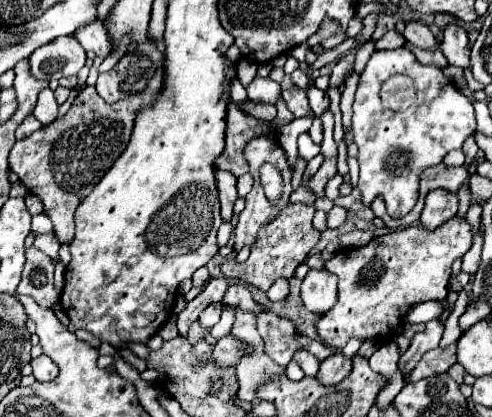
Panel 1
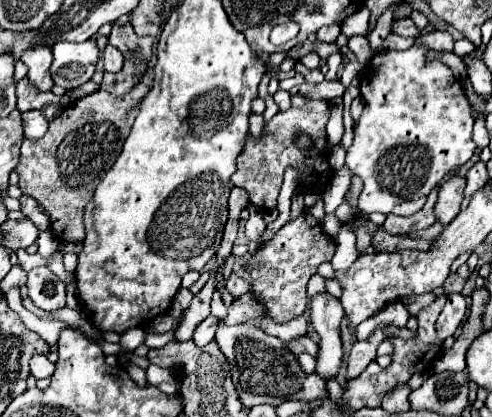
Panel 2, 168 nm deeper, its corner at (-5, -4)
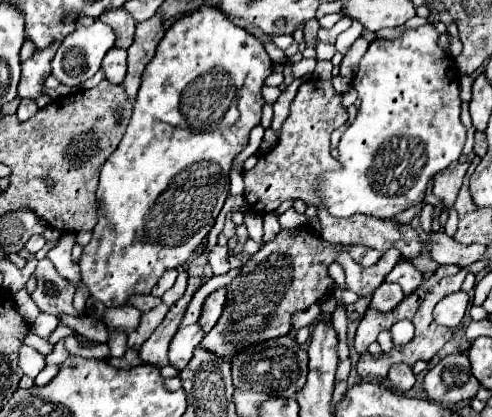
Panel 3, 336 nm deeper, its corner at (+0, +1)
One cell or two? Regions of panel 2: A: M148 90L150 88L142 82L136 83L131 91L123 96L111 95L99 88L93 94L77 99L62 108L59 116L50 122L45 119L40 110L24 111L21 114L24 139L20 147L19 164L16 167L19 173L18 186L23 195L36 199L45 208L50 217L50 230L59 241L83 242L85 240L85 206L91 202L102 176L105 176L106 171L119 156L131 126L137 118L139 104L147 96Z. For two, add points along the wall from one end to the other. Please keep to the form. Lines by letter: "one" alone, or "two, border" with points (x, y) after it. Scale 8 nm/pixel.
A: two, border (49, 122), (44, 133), (38, 138), (34, 140), (24, 138)

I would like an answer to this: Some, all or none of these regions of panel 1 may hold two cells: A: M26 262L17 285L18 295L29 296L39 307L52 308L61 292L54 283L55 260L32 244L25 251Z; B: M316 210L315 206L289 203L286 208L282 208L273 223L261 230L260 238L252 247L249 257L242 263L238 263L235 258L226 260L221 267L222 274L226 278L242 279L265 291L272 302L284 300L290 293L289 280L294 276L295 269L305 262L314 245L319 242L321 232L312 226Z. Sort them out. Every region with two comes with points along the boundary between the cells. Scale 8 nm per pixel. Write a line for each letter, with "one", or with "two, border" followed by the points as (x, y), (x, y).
A: one
B: two, border (288, 280), (280, 276), (265, 292)

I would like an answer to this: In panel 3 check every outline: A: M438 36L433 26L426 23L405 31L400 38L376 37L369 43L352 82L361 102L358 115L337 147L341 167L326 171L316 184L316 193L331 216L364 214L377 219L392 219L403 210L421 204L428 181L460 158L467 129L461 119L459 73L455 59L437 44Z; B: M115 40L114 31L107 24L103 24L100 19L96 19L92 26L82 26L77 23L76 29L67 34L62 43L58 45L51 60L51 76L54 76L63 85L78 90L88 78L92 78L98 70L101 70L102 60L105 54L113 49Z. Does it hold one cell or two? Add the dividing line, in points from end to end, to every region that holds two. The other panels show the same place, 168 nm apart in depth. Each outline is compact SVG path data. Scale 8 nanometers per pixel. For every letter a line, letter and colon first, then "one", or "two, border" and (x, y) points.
A: one
B: one

